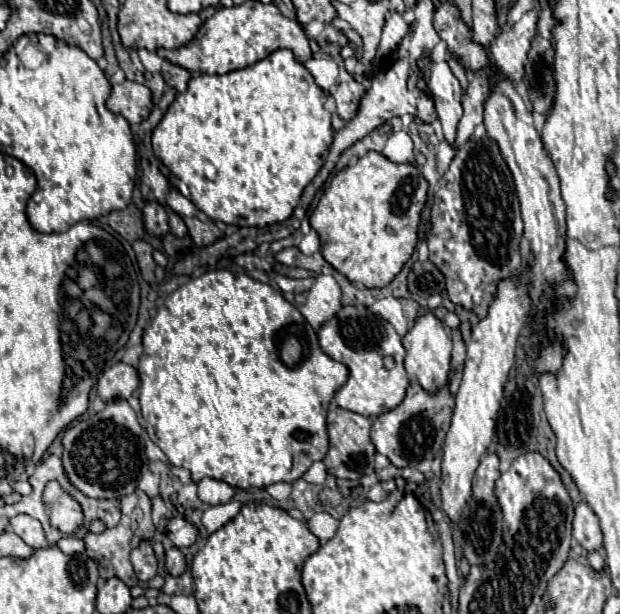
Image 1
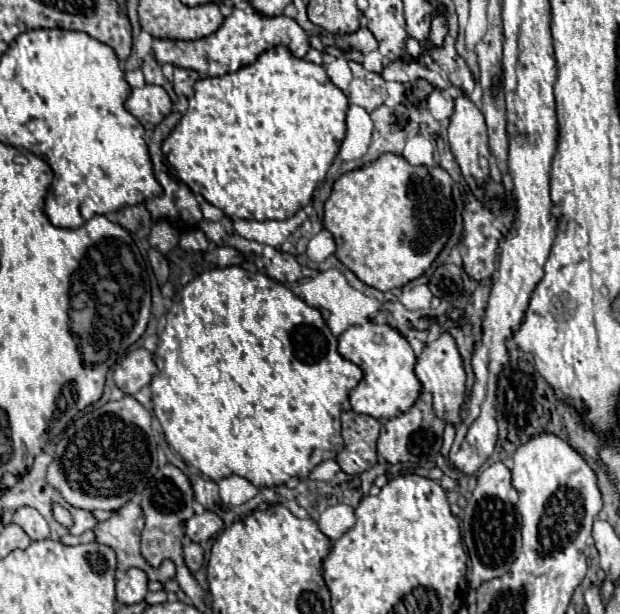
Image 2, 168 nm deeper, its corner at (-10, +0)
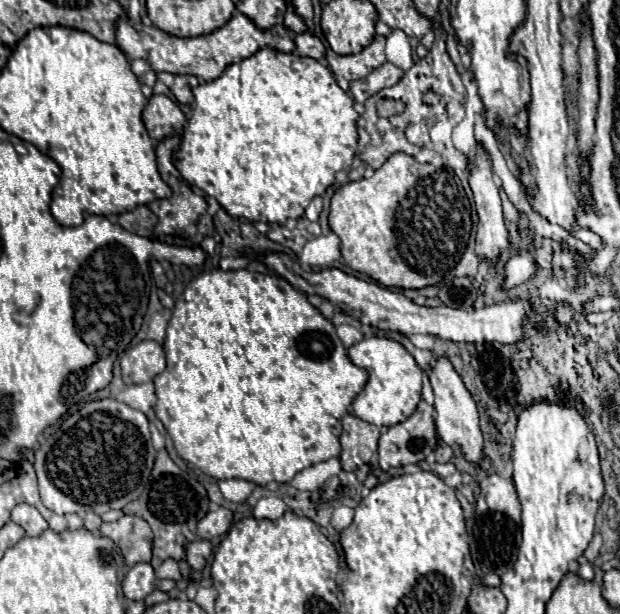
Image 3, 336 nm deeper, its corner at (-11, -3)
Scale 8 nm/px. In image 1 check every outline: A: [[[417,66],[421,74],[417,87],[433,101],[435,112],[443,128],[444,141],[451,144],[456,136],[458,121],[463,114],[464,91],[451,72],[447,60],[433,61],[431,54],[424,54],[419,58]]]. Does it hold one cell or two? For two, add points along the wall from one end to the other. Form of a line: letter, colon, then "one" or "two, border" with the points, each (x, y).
A: one

